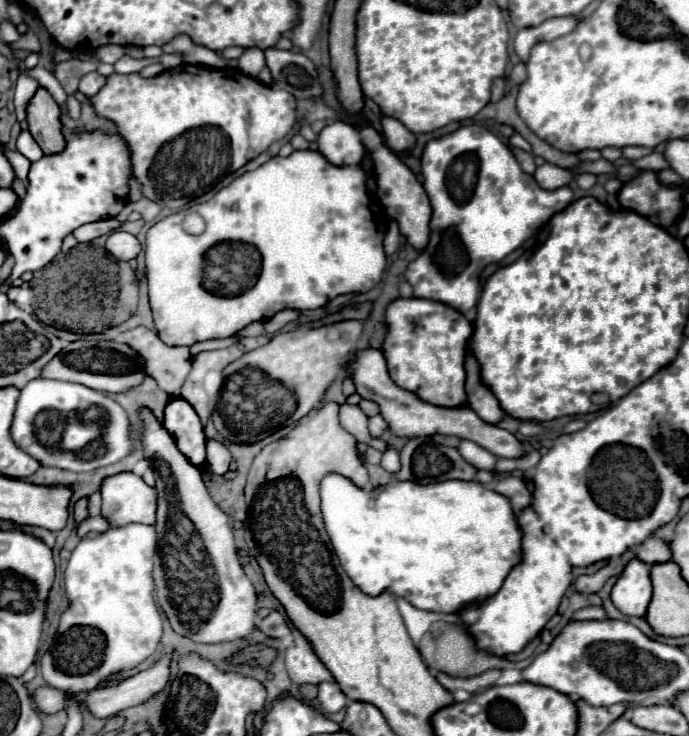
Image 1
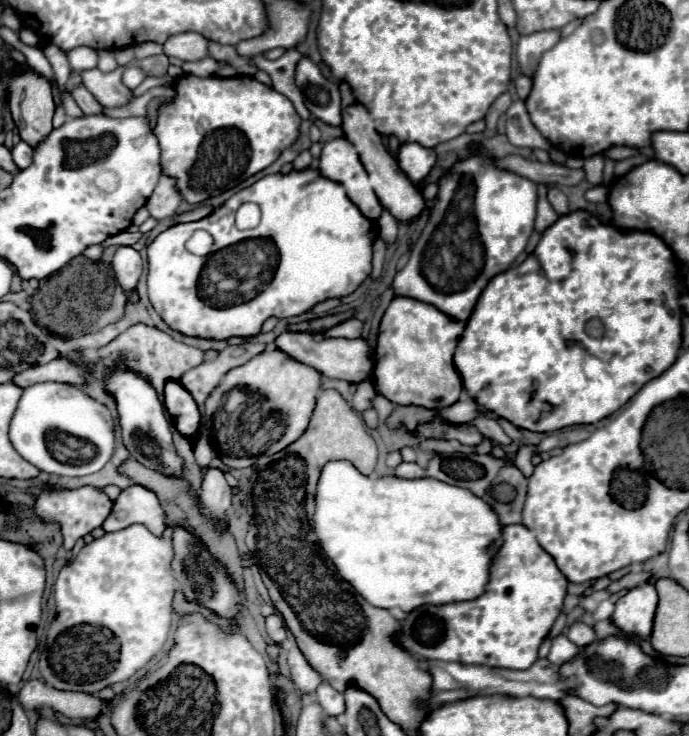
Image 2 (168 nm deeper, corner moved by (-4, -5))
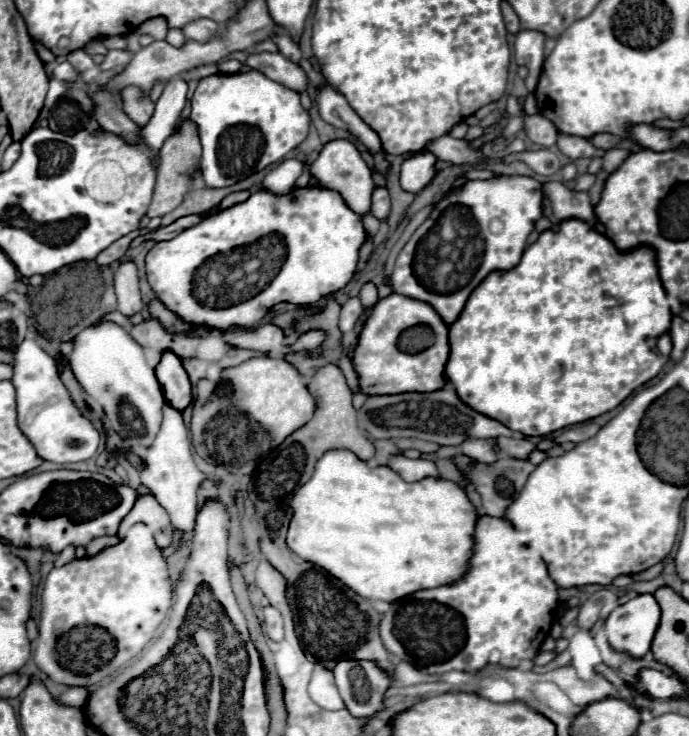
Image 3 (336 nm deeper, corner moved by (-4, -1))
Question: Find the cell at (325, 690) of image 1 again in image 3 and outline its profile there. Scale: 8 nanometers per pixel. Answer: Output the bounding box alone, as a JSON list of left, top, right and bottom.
[309,666,345,710]

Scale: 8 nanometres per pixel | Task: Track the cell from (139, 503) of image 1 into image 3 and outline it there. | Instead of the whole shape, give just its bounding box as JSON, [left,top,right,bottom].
[117,494,173,548]

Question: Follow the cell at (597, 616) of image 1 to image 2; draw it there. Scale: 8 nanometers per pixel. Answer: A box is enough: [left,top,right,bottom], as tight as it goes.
[567,622,595,646]

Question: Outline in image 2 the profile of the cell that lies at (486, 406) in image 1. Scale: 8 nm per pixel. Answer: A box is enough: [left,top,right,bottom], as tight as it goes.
[473,414,511,444]

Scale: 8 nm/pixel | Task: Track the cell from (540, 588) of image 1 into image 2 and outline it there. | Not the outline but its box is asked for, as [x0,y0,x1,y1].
[397,526,567,670]

